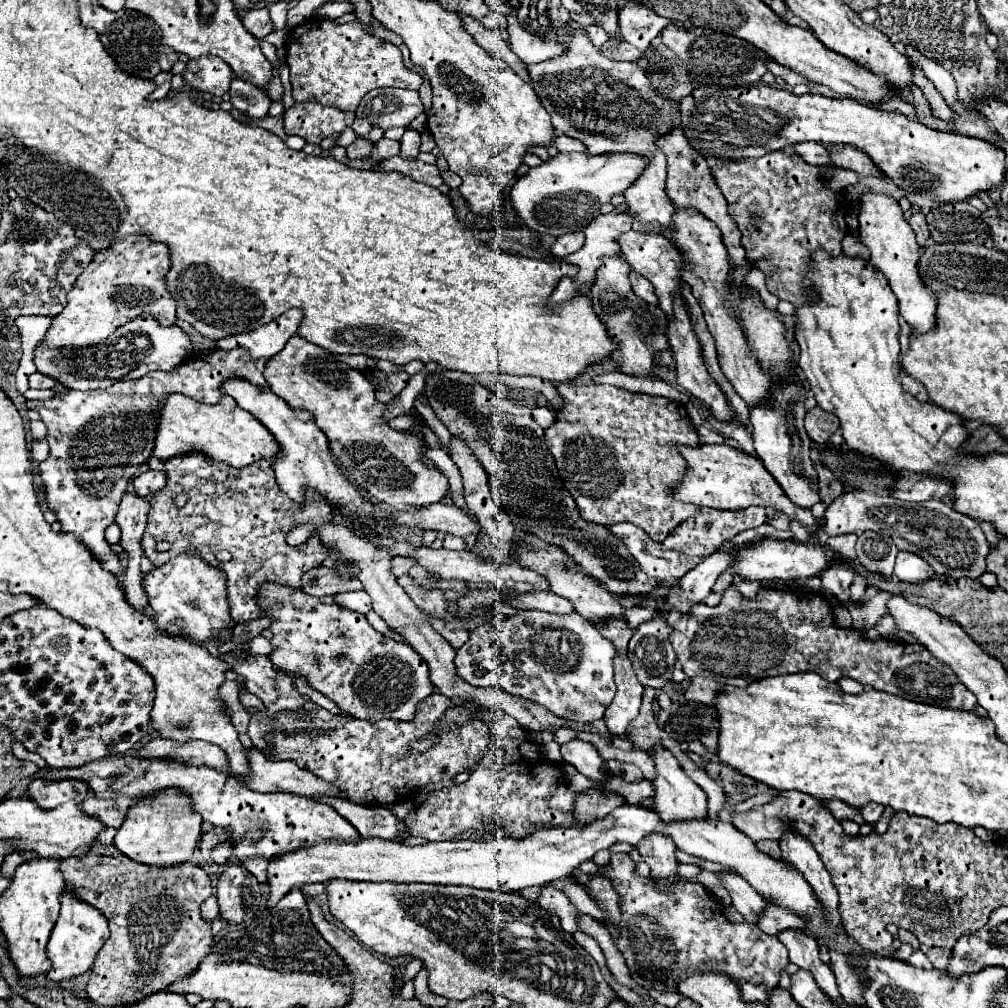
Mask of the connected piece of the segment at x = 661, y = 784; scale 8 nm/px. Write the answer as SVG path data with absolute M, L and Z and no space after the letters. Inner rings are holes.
M656 747L652 753L652 759L656 763L656 779L652 781L656 787L656 813L666 823L674 821L702 821L706 819L706 793L678 767L678 761L666 751L664 747Z

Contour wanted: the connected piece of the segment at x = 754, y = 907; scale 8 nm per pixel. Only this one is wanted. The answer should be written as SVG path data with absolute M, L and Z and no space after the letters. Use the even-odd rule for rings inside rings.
M718 873L722 879L722 885L730 891L732 897L732 905L736 907L738 913L742 913L742 917L748 923L758 923L758 919L762 917L762 911L766 909L766 901L738 875L738 873Z

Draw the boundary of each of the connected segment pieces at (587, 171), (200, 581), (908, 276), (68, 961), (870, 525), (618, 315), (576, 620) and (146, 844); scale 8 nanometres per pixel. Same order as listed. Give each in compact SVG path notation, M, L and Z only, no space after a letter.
M558 153L550 161L530 167L510 189L512 209L522 221L542 235L560 237L584 229L612 195L622 193L646 167L646 159L628 153L588 155L588 153Z
M196 553L180 555L168 565L152 569L152 573L144 579L144 589L150 597L154 621L162 631L188 635L200 645L208 645L210 639L230 639L236 623L230 617L230 603L226 599L226 575L222 575L216 567L206 565Z
M864 191L860 195L858 223L860 223L860 227L858 227L860 239L870 249L870 261L888 279L888 285L898 299L900 315L918 333L926 333L926 331L934 329L934 325L936 325L936 315L934 315L936 313L936 297L930 289L924 287L924 283L918 275L916 263L920 257L920 245L916 243L916 235L914 235L912 227L906 223L898 201L886 193Z
M68 893L60 895L60 903L62 903L62 911L60 911L58 923L50 935L48 949L46 949L46 955L52 961L52 969L46 973L46 979L52 983L72 979L72 977L86 973L92 967L98 951L102 949L102 945L106 943L110 935L108 921L98 909L90 907L88 903L80 899L74 899L74 895L68 895Z
M846 491L838 495L830 505L826 505L826 535L844 533L864 533L878 531L894 539L900 551L914 553L926 559L938 575L950 575L952 579L978 579L986 573L986 555L990 545L974 519L956 513L950 505L942 501L926 503L902 503L890 495L878 495L868 491Z
M602 257L602 267L594 279L594 287L590 287L592 307L596 315L606 325L612 339L618 341L618 351L612 355L612 361L622 367L626 375L634 377L652 377L654 355L658 351L666 351L666 315L658 305L650 305L638 299L632 291L628 279L630 265L622 257Z
M518 611L516 615L508 615L500 621L494 621L490 627L480 625L470 631L470 639L456 651L456 671L466 683L474 687L494 687L512 697L528 699L536 705L546 707L556 717L590 723L602 719L606 707L612 703L616 685L612 675L612 661L616 649L604 639L594 625L578 613L556 615L544 611Z
M160 791L154 799L136 799L128 811L126 821L114 837L114 845L120 853L134 859L136 863L152 867L174 867L192 861L192 853L200 841L202 817L192 811L190 797L180 791Z

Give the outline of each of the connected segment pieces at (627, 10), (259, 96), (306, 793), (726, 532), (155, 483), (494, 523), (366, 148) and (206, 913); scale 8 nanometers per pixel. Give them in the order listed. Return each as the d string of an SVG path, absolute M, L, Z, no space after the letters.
M642 5L634 7L622 7L618 11L618 25L620 35L626 43L638 47L640 51L646 51L652 43L652 39L668 25L670 21L656 15L652 9L646 9Z
M240 79L232 81L228 93L230 93L230 103L234 105L234 109L238 109L240 113L246 113L252 119L266 117L272 103L262 89L252 87L252 83L246 83Z
M250 749L250 779L242 779L250 789L260 793L270 791L286 791L302 797L314 797L320 795L342 795L336 787L330 787L330 783L318 779L306 769L300 769L292 761L268 761L264 753L258 749Z
M748 507L742 511L724 511L724 509L710 509L710 513L702 513L702 515L694 515L694 519L686 519L682 521L666 539L664 539L664 547L666 549L674 549L674 551L682 551L686 555L696 555L696 557L708 557L712 553L718 551L718 547L722 547L724 541L732 539L734 535L738 535L740 531L752 529L752 527L760 527L766 523L766 511L764 507Z
M144 471L134 479L134 487L136 487L136 495L138 497L148 497L156 491L160 491L166 483L166 475L160 471Z
M452 437L450 445L448 445L448 455L452 457L452 461L458 465L460 473L462 473L466 507L468 507L468 511L476 517L476 521L482 527L482 537L476 539L476 551L478 551L478 555L484 555L484 557L490 557L490 559L506 559L512 553L510 539L514 537L514 525L510 523L510 517L502 511L502 507L494 501L492 489L490 489L490 477L480 467L480 461L474 457L472 449L466 445L464 439Z
M356 137L356 139L346 147L348 159L370 159L372 145L374 145L374 143L370 143L370 141L362 139L362 137Z
M208 897L204 903L202 903L202 919L212 923L214 919L218 917L218 903L214 897Z

